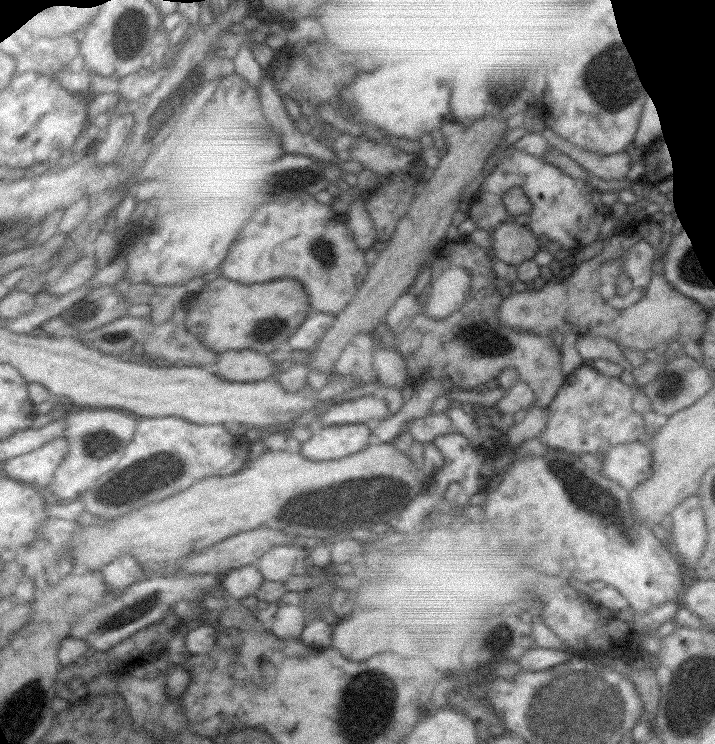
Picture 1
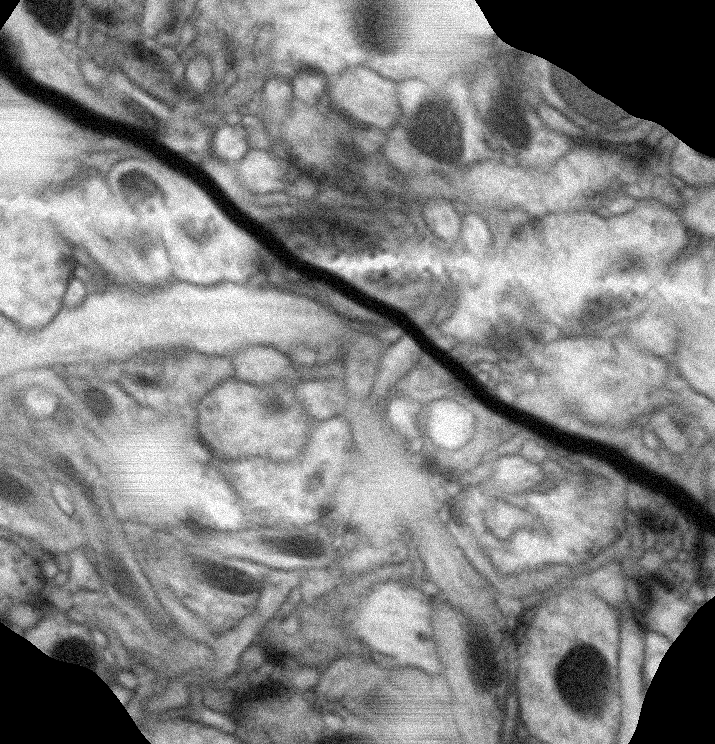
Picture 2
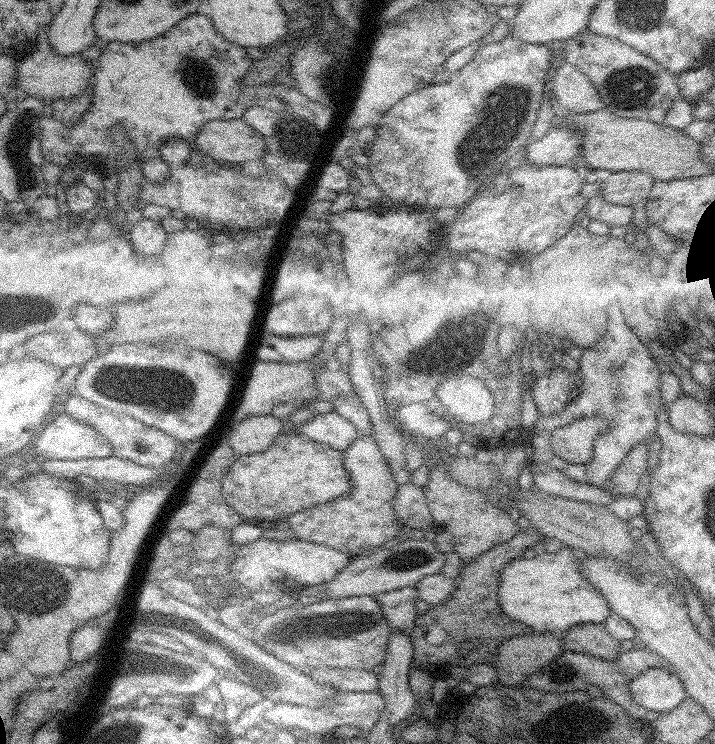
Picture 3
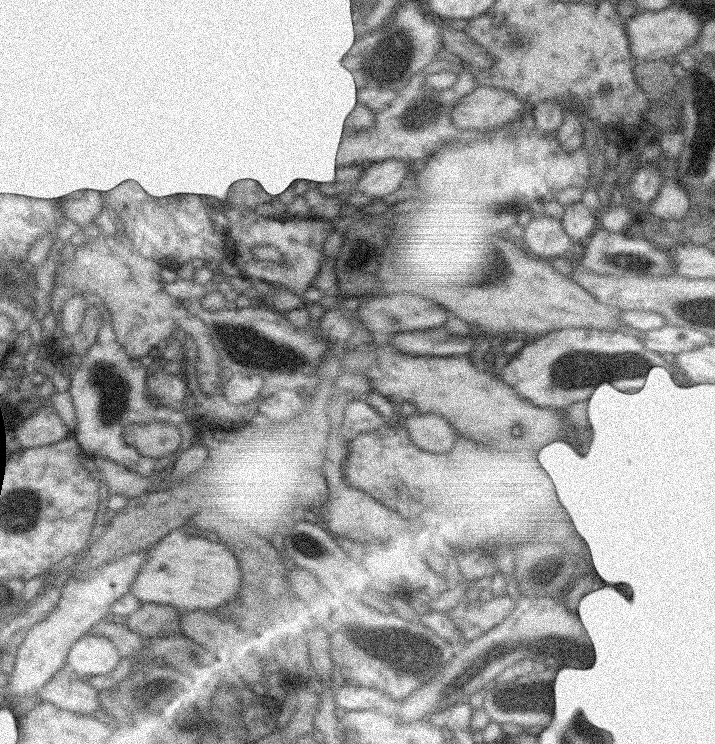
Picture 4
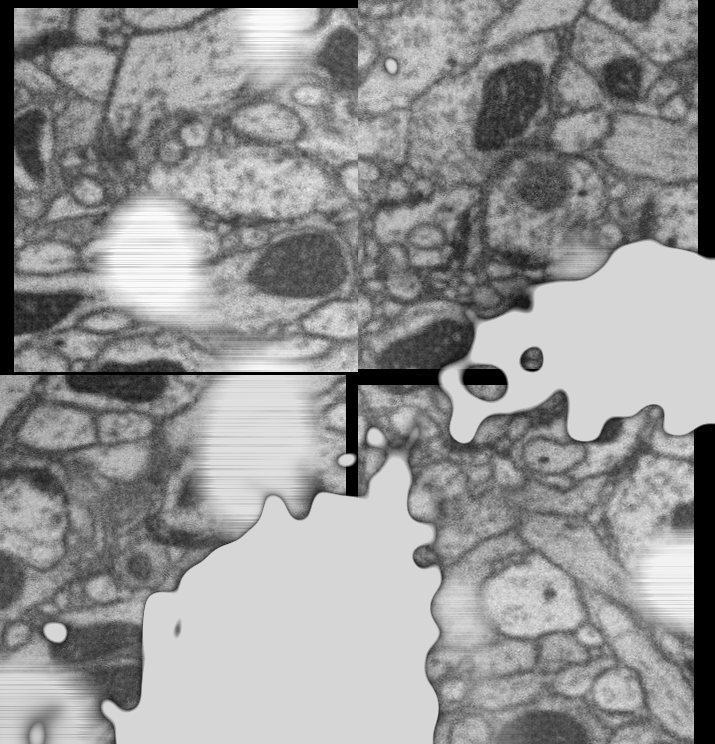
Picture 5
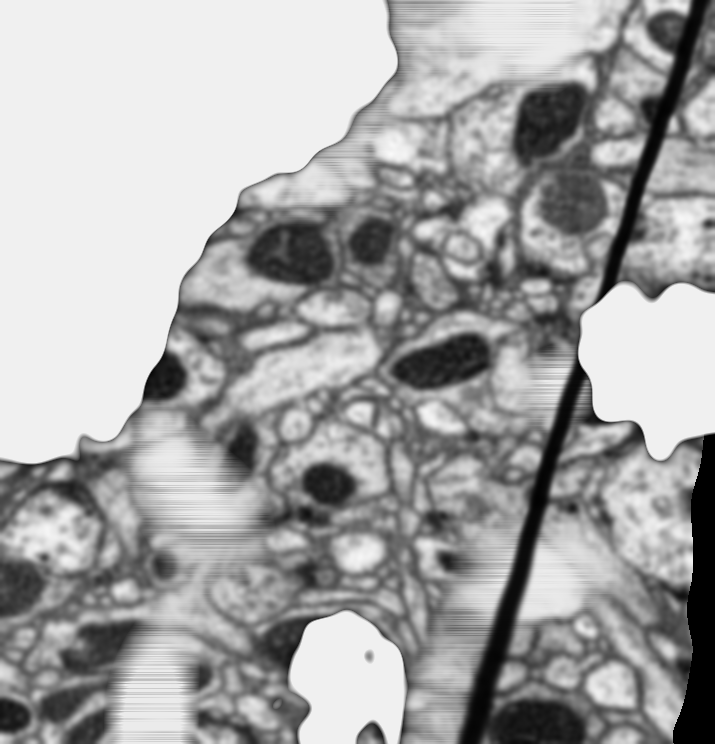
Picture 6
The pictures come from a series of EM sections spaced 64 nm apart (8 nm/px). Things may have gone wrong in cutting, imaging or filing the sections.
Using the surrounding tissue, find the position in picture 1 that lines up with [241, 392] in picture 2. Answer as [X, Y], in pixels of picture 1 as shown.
[232, 340]

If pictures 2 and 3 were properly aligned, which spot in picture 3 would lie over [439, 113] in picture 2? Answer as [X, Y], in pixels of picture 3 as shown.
[290, 123]

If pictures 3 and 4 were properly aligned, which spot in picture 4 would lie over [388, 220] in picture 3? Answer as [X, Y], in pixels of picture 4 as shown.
[276, 229]

